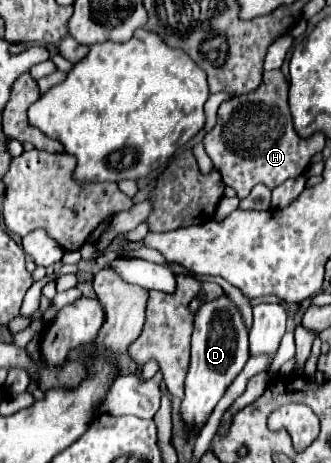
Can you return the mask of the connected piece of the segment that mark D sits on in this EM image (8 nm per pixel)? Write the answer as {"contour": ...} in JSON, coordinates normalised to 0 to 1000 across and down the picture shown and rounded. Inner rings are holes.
{"contour":[[[686,639],[613,657],[589,678],[589,713],[577,730],[577,786],[559,812],[559,855],[547,864],[559,946],[601,937],[601,929],[631,907],[644,881],[656,877],[662,860],[734,799],[746,778],[752,778],[746,708],[728,691],[722,665]]]}

